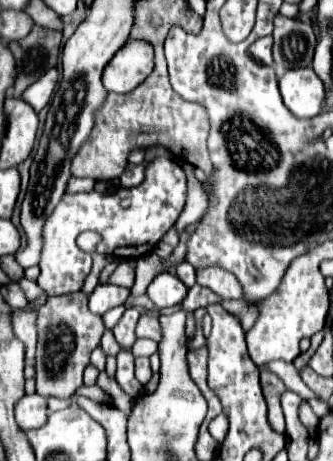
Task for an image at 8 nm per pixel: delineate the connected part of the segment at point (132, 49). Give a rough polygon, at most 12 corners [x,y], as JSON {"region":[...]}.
{"region":[[129,40],[105,66],[103,86],[131,92],[153,72],[153,46]]}

